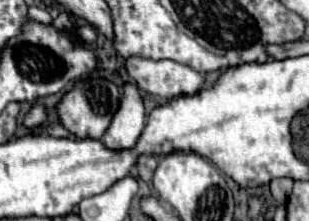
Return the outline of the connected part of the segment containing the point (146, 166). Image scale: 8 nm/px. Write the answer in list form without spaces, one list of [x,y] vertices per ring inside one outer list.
[[[140,156],[138,164],[136,164],[136,174],[138,174],[138,178],[144,180],[146,184],[150,184],[154,170],[156,170],[156,158],[154,158],[154,156]]]

